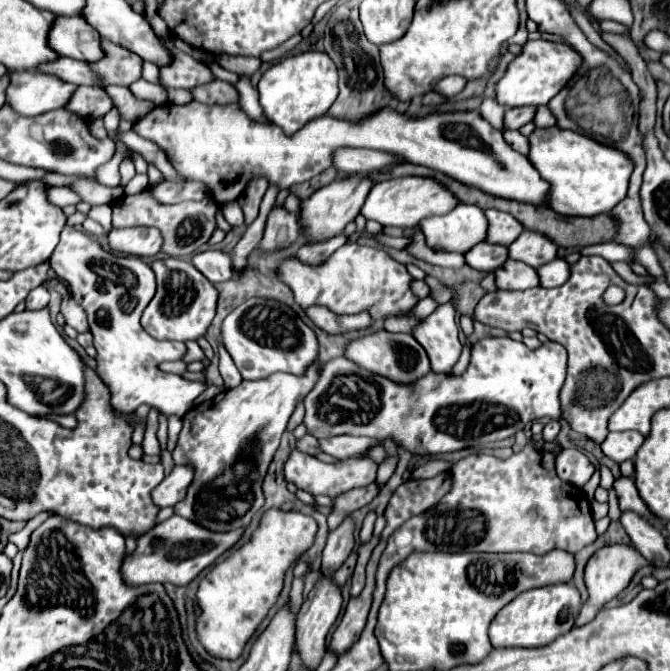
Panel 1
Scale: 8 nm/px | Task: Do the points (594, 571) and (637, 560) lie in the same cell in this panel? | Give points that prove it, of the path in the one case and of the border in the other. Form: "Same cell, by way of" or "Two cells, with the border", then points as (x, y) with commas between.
Same cell, by way of (614, 557)

